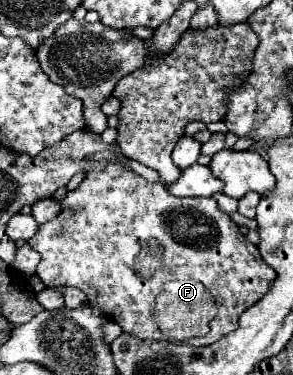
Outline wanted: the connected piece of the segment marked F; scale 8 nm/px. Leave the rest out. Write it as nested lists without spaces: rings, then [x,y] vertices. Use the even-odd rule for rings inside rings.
[[[117,165],[107,167],[107,171],[103,171],[103,173],[87,173],[87,177],[81,181],[81,185],[75,191],[67,191],[67,195],[59,201],[59,205],[61,205],[61,211],[57,213],[57,217],[53,217],[45,225],[39,225],[37,233],[27,241],[41,255],[41,263],[37,265],[37,275],[41,277],[45,287],[77,287],[77,289],[81,289],[87,295],[87,305],[99,307],[109,321],[115,321],[125,333],[129,333],[137,339],[165,339],[171,343],[189,343],[195,347],[211,345],[211,343],[219,341],[221,337],[225,337],[227,333],[237,329],[237,321],[239,321],[241,313],[247,311],[251,305],[255,305],[267,293],[267,289],[273,285],[273,281],[277,277],[275,269],[269,267],[265,263],[265,259],[261,257],[257,245],[249,243],[249,239],[239,233],[233,219],[217,207],[215,199],[175,197],[165,189],[163,183],[147,183],[137,173],[121,171]],[[143,239],[159,239],[159,243],[163,243],[163,267],[155,273],[157,279],[147,279],[147,283],[143,283],[143,279],[139,279],[139,275],[135,275],[135,271],[131,271],[131,259],[135,259],[135,251],[139,251],[139,243]]]

